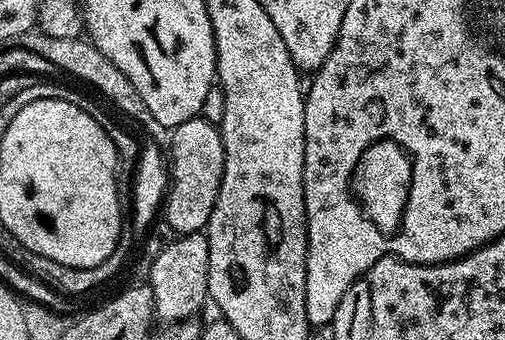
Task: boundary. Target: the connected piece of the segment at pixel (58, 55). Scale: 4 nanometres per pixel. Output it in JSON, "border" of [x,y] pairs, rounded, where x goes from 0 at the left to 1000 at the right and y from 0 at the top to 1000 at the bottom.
{"border":[[[65,85],[40,103],[36,135],[44,144],[59,144],[59,156],[75,156],[75,168],[91,168],[91,179],[99,179],[99,191],[113,212],[129,209],[131,218],[176,244],[186,265],[200,268],[242,335],[271,350],[293,382],[289,397],[295,412],[319,426],[335,418],[335,376],[313,368],[313,356],[305,356],[305,332],[289,321],[289,297],[281,297],[273,262],[257,250],[257,226],[250,226],[250,215],[242,215],[242,203],[234,203],[234,191],[226,191],[226,179],[218,179],[218,168],[204,162],[172,112],[91,109],[79,88]]]}

